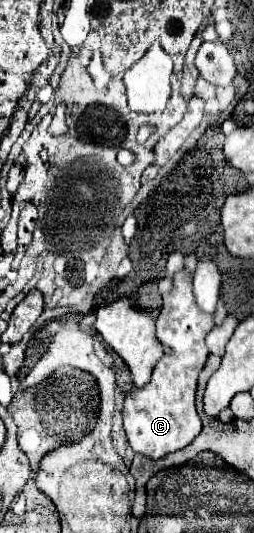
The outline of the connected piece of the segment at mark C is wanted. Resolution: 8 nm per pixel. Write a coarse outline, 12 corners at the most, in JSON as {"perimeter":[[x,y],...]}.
{"perimeter":[[181,269],[163,295],[169,353],[123,403],[135,453],[161,459],[201,433],[197,377],[213,313]]}

